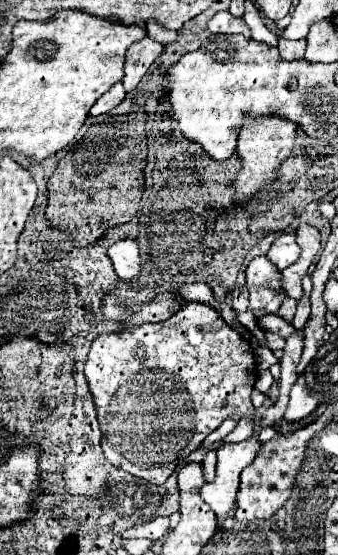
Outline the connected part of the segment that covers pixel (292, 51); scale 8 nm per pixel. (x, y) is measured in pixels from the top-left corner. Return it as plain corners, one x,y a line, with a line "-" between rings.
282,38
280,44
278,44
278,50
280,50
280,56
284,60
300,60
302,58
302,50
306,48
306,42
304,40
286,40

